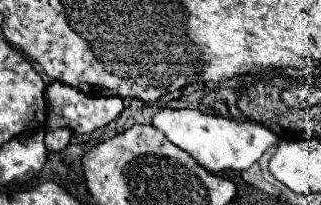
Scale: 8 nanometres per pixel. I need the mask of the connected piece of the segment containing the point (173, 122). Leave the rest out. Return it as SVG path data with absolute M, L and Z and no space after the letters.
M158 109L152 115L152 127L162 131L168 141L192 155L204 169L212 173L220 173L224 169L244 171L254 165L272 145L280 143L280 137L260 123L234 121L194 109Z

